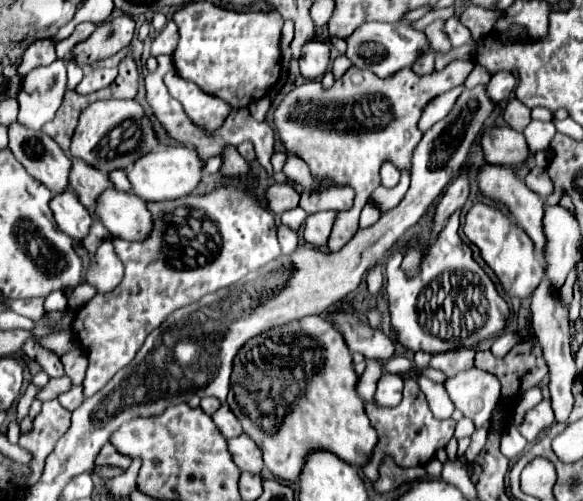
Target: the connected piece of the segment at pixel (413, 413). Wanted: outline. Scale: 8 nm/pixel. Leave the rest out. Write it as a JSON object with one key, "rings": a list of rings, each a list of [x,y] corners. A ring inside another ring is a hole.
{"rings":[[[415,377],[405,379],[403,399],[397,407],[377,407],[375,403],[365,403],[365,411],[379,437],[367,465],[361,467],[363,475],[371,481],[377,479],[377,465],[381,463],[381,457],[385,457],[385,453],[389,453],[397,461],[397,465],[403,465],[403,467],[421,465],[423,467],[439,449],[443,449],[447,445],[447,441],[453,437],[453,431],[455,431],[453,419],[439,421],[433,417],[433,413],[429,411],[427,399],[421,393]]]}

